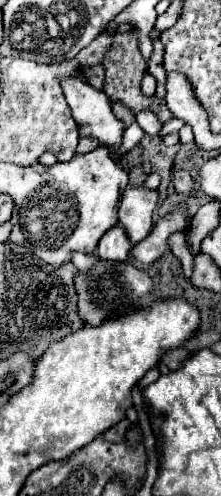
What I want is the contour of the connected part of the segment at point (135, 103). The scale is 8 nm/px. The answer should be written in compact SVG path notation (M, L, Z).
M124 32L124 34L114 34L114 44L110 44L110 48L106 50L106 56L102 58L102 66L106 68L106 80L102 86L102 92L106 96L110 96L110 102L122 102L124 106L128 106L134 114L142 112L142 110L152 110L156 116L164 118L164 122L168 122L170 118L174 118L174 114L168 110L166 104L162 104L158 100L158 96L144 96L140 82L142 78L148 74L148 66L146 60L140 54L138 48L138 32Z

